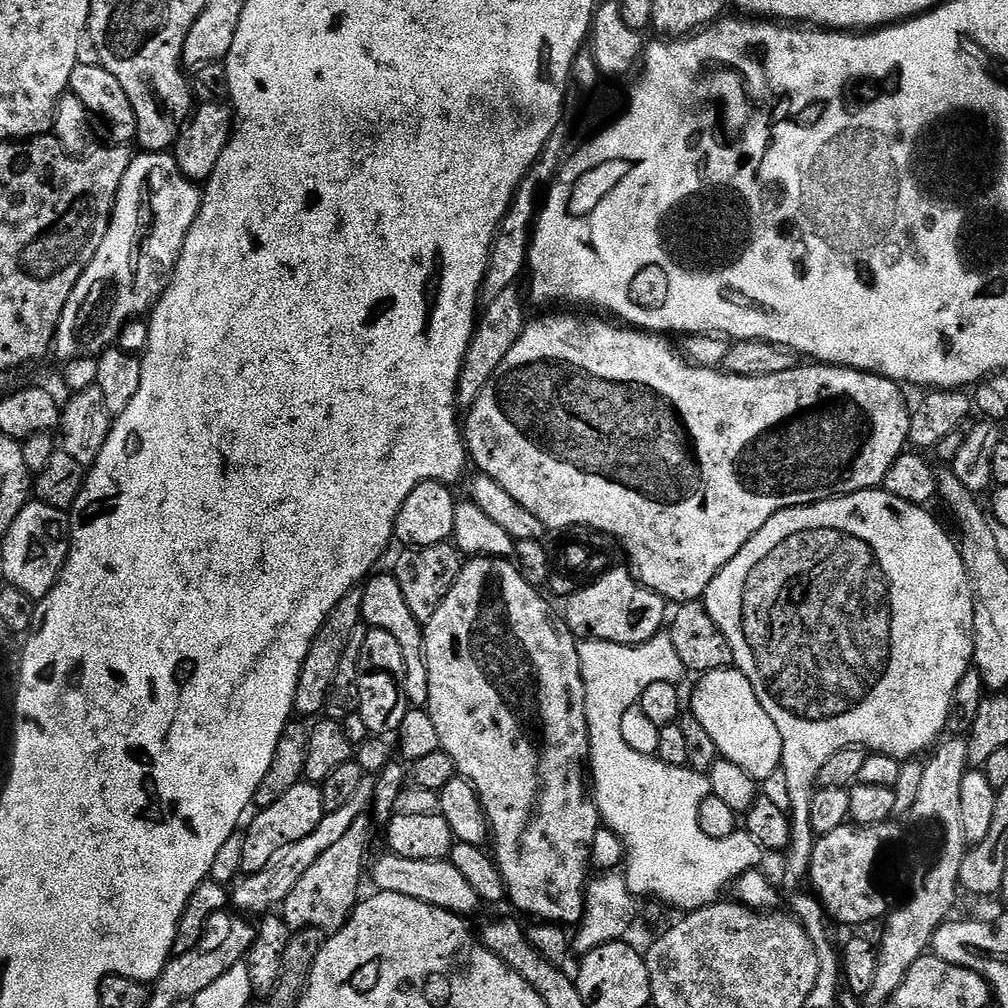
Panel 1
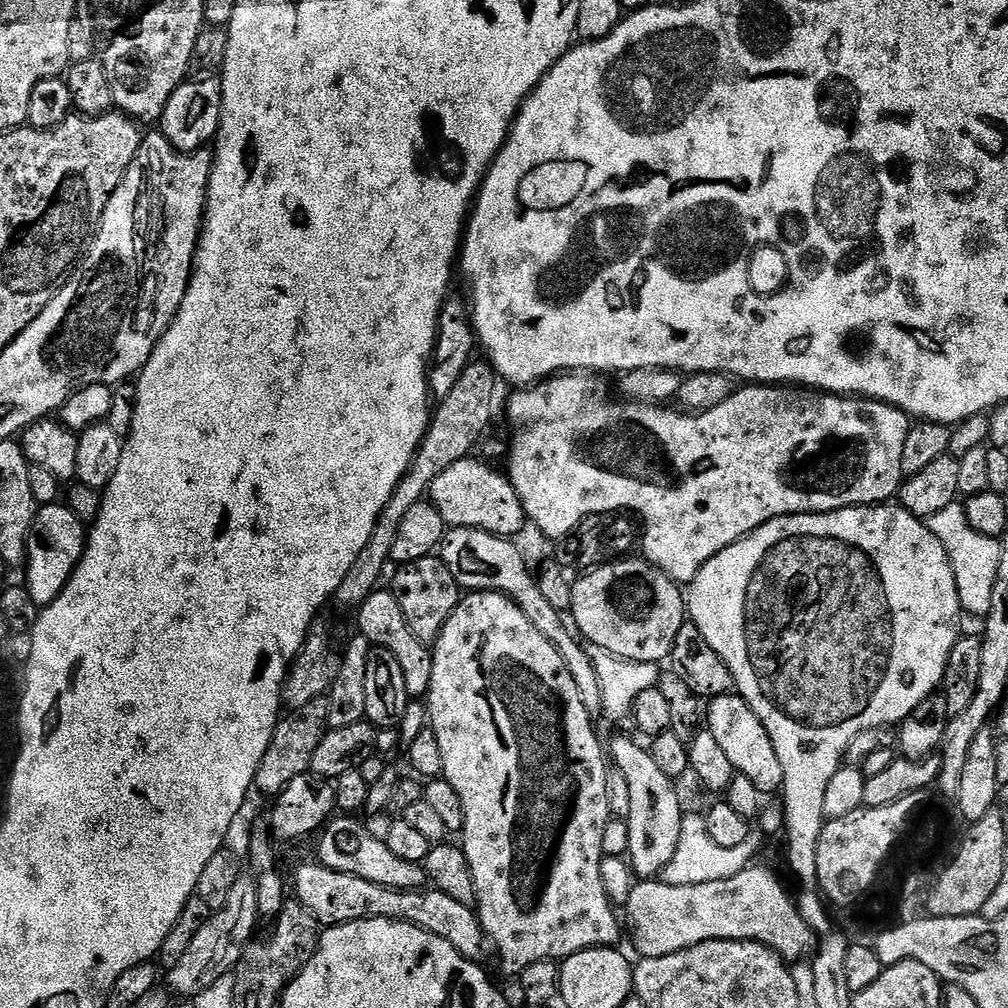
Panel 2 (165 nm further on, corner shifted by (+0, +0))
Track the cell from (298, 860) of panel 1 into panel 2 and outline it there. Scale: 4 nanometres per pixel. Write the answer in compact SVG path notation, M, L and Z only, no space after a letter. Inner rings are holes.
M242 874L231 887L226 904L210 917L206 926L202 926L202 930L198 930L198 934L194 934L194 942L190 942L190 946L186 950L186 954L182 954L178 966L167 969L166 975L168 975L169 984L167 987L173 993L176 991L180 996L194 998L198 994L202 994L202 990L206 990L206 986L214 986L214 982L218 982L218 978L229 975L235 969L240 955L244 953L245 948L253 939L252 931L255 930L256 924L258 925L256 876Z

